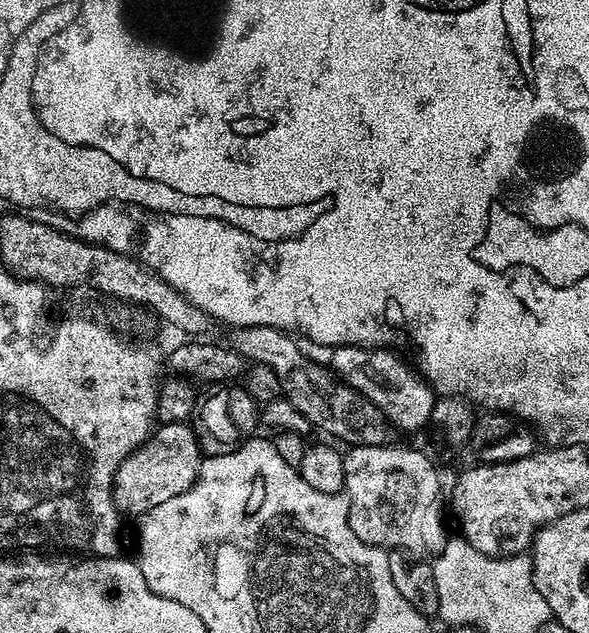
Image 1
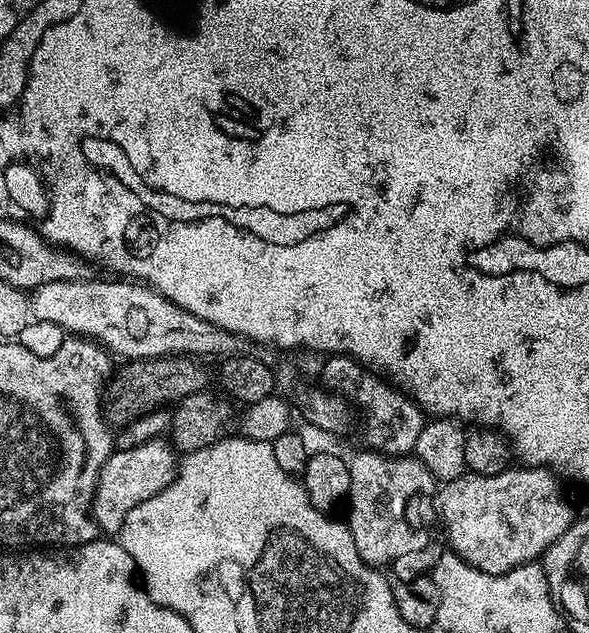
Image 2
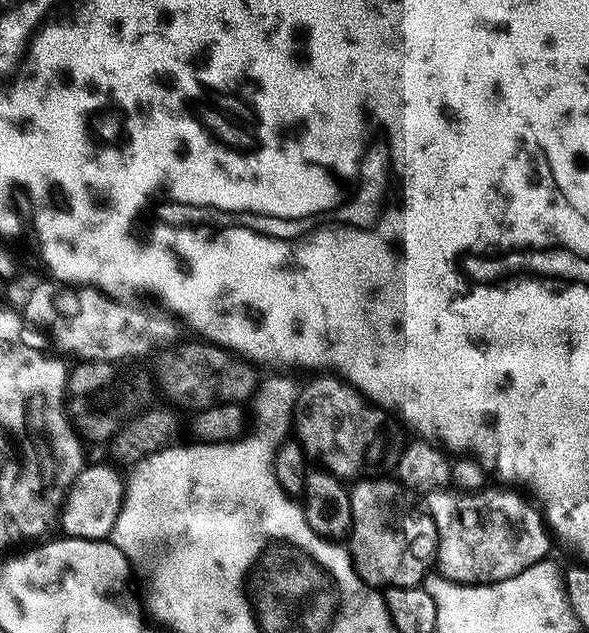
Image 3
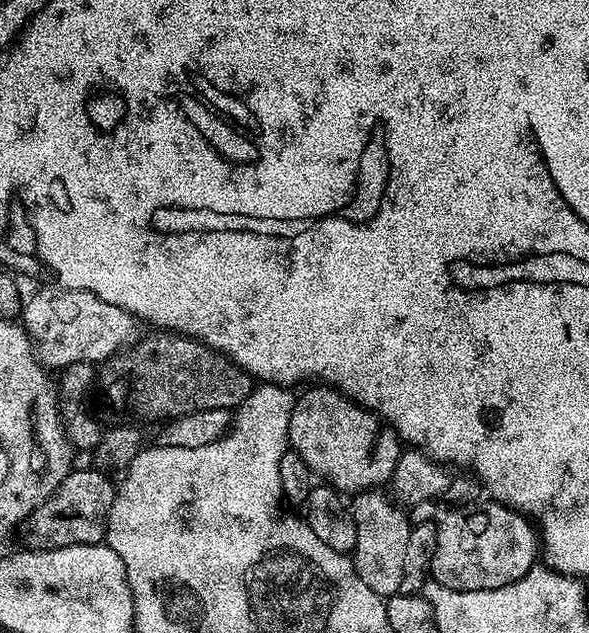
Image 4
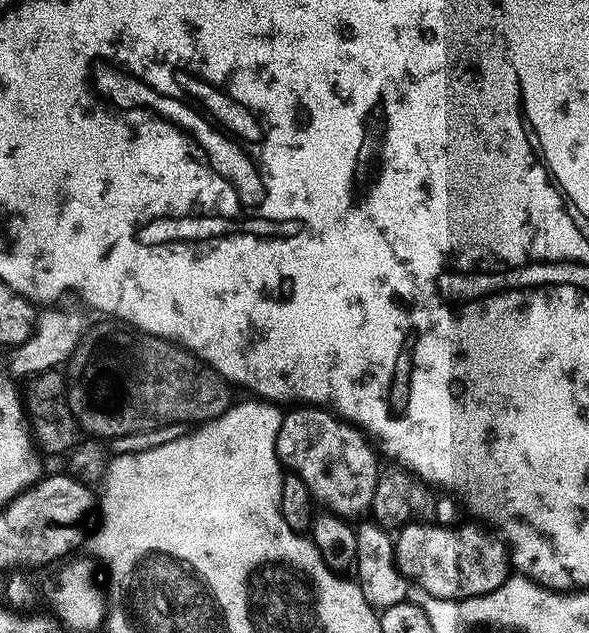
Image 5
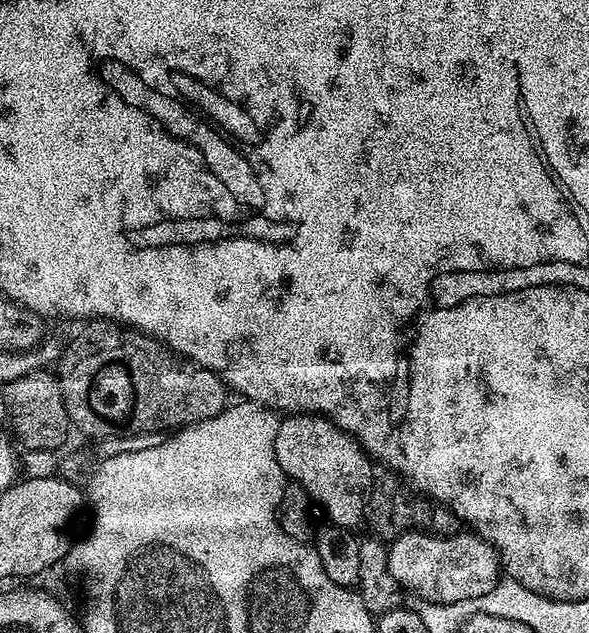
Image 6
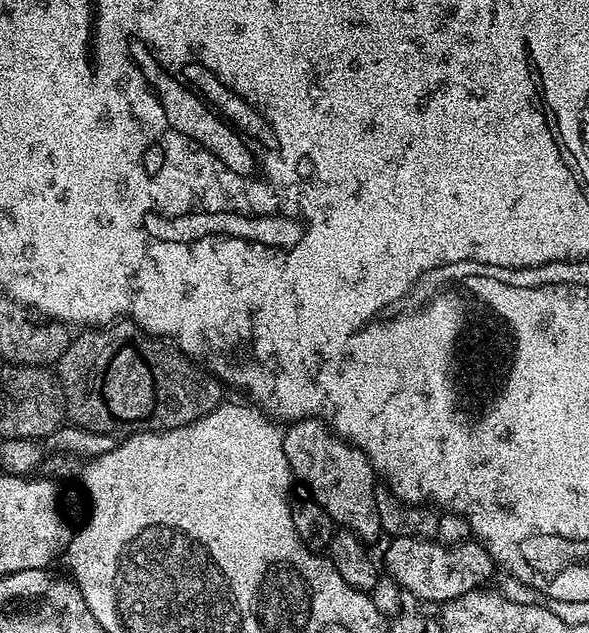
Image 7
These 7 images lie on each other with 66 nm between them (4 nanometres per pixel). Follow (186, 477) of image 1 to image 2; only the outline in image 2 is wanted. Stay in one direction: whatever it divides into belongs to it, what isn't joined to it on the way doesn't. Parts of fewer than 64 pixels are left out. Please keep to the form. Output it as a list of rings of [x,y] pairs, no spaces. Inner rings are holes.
[[[164,438],[147,440],[145,444],[124,446],[121,452],[120,449],[113,451],[112,455],[106,458],[96,479],[91,513],[97,529],[104,534],[119,533],[126,514],[130,514],[134,506],[146,502],[146,498],[154,498],[154,494],[166,490],[177,471],[177,449]]]

